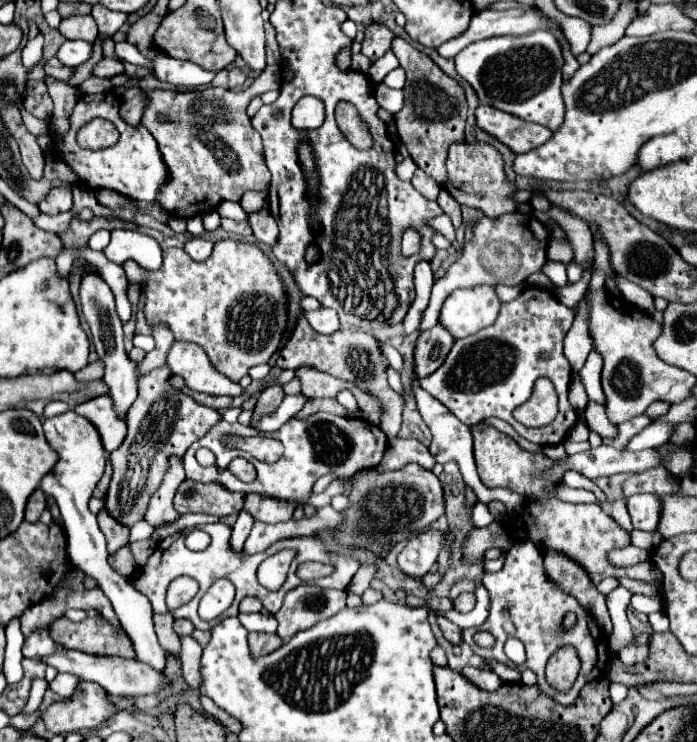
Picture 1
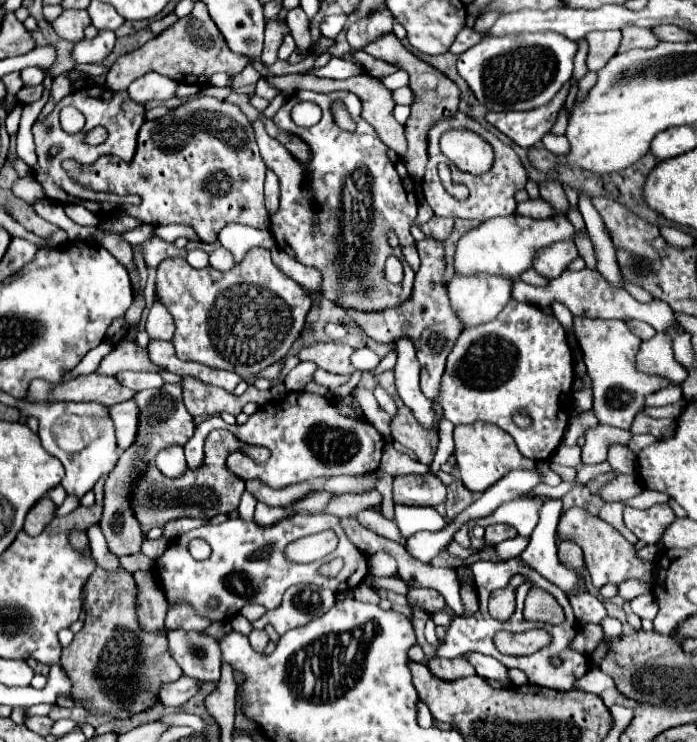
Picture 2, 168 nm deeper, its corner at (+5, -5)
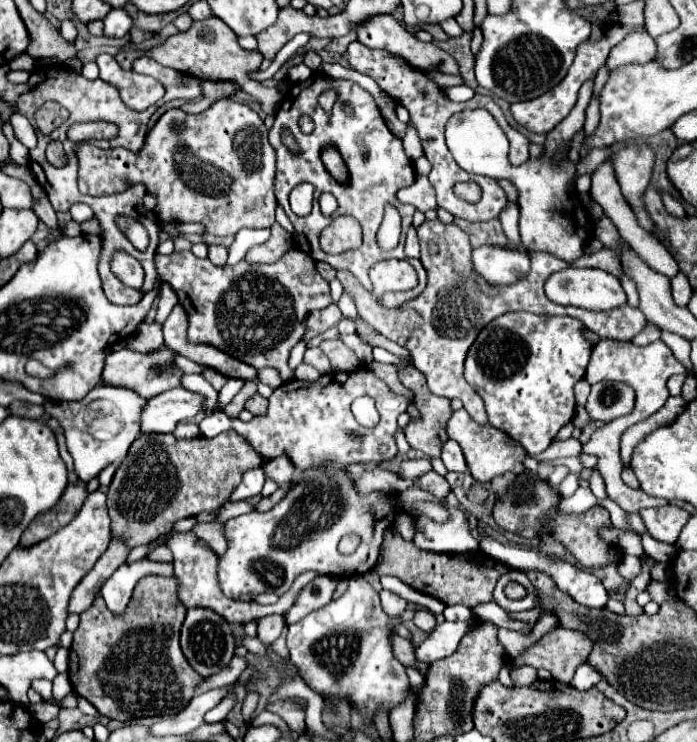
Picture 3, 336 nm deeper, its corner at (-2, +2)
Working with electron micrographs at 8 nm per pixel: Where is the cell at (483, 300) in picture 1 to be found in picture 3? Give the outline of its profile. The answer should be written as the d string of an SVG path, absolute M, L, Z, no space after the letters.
M481 245L473 249L473 267L491 285L511 285L527 275L529 255L511 247Z

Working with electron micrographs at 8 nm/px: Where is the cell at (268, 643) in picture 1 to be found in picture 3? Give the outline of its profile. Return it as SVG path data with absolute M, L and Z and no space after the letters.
M283 615L261 617L257 621L257 637L261 639L263 645L271 645L281 635L283 627L285 627L285 617Z

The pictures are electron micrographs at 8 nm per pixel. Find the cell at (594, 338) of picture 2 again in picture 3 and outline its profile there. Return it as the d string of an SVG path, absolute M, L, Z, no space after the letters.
M595 383L587 399L587 413L591 419L605 423L631 413L635 405L635 391L623 383Z

